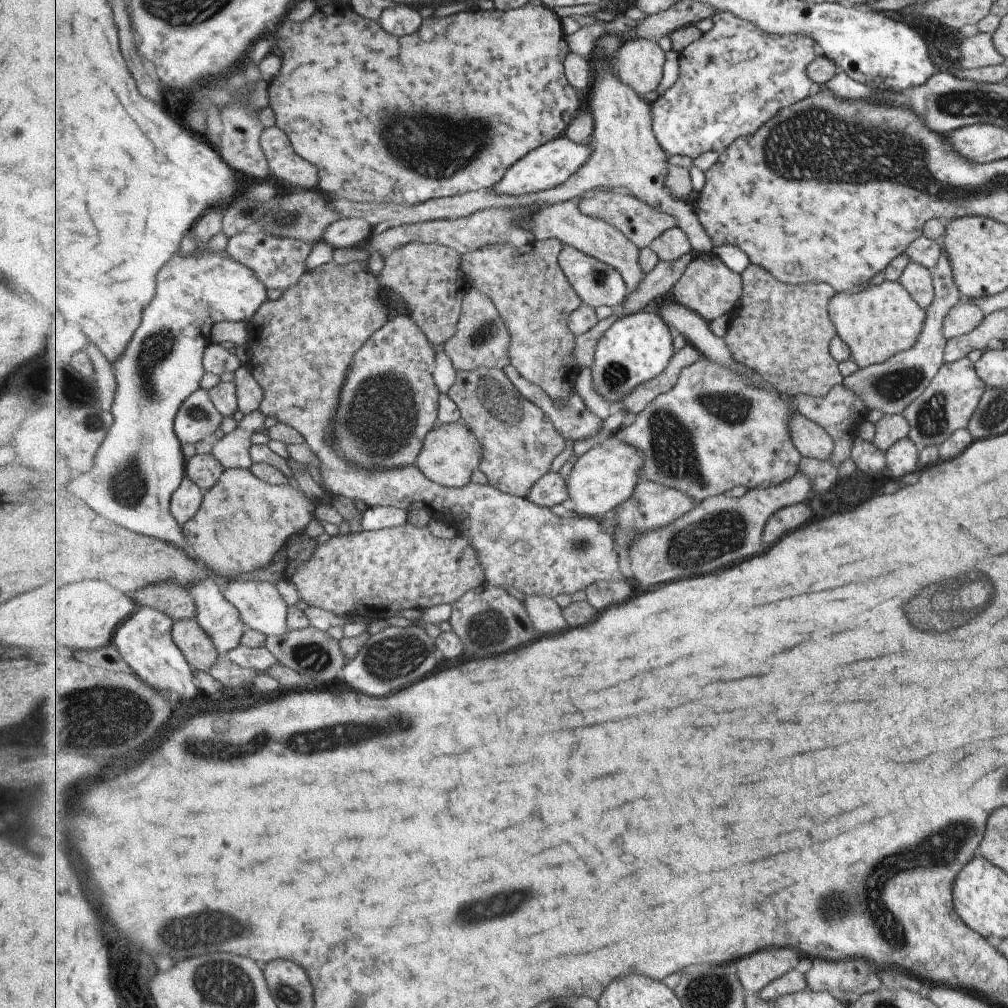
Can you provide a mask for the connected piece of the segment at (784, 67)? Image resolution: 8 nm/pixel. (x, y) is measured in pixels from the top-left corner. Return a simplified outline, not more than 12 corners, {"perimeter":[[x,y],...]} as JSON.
{"perimeter":[[733,13],[652,102],[671,155],[722,153],[815,84],[809,35]]}

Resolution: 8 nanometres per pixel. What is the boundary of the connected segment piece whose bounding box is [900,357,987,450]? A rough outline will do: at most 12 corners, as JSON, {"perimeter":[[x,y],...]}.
{"perimeter":[[944,362],[900,414],[917,450],[965,428],[986,388]]}

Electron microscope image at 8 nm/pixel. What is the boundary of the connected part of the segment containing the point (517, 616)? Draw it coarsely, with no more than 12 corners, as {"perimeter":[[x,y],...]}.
{"perimeter":[[484,582],[452,607],[467,658],[539,638],[526,604]]}

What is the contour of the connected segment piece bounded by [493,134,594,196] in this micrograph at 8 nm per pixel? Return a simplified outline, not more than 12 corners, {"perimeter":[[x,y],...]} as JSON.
{"perimeter":[[565,134],[532,150],[496,184],[502,195],[548,191],[594,146]]}

